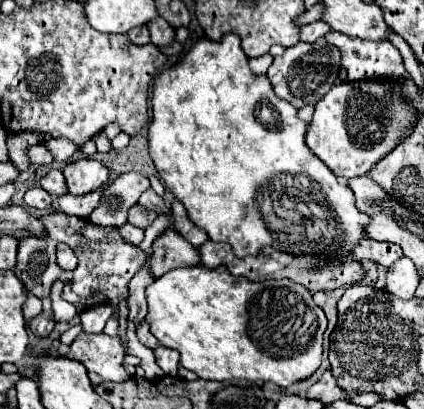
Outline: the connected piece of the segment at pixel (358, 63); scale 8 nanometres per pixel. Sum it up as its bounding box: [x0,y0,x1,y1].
[326,32,406,82]

